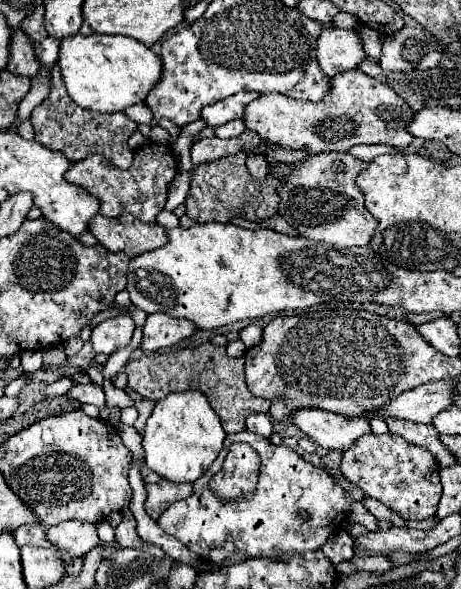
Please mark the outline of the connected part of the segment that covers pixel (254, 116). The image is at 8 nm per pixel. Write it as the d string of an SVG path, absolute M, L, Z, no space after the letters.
M359 69L333 75L327 95L317 103L269 93L251 101L243 115L245 129L257 133L261 139L261 145L249 151L253 155L265 155L273 145L281 149L303 149L309 155L321 151L349 151L361 143L385 143L405 149L413 141L405 129L411 119L413 111L393 89Z

